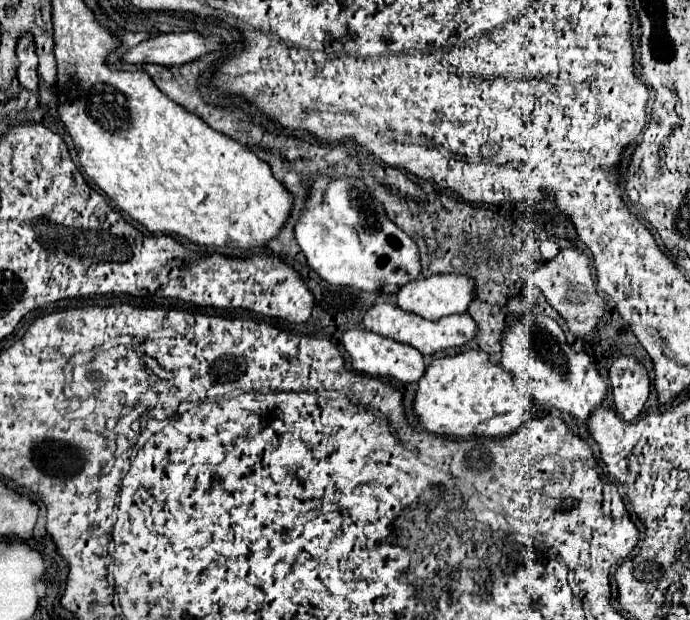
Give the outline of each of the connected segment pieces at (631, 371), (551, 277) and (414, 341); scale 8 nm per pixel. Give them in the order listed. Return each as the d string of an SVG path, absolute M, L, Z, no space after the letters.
M620 357L610 367L614 405L624 421L634 421L650 395L650 377L634 357Z
M562 249L552 261L542 263L532 275L536 287L544 293L546 301L566 319L568 329L574 337L588 337L598 331L598 321L606 313L606 301L598 295L594 281L592 281L592 267L586 253L580 249Z
M382 303L382 305L370 307L366 311L364 325L366 325L368 331L374 331L376 335L390 337L394 341L408 343L408 345L416 347L422 355L432 355L432 353L438 353L440 349L462 347L462 345L470 343L476 337L476 333L478 333L478 325L476 325L476 321L468 313L448 315L448 317L442 317L438 321L430 321L430 319L422 319L418 315L412 315L412 313L400 309L394 303Z

